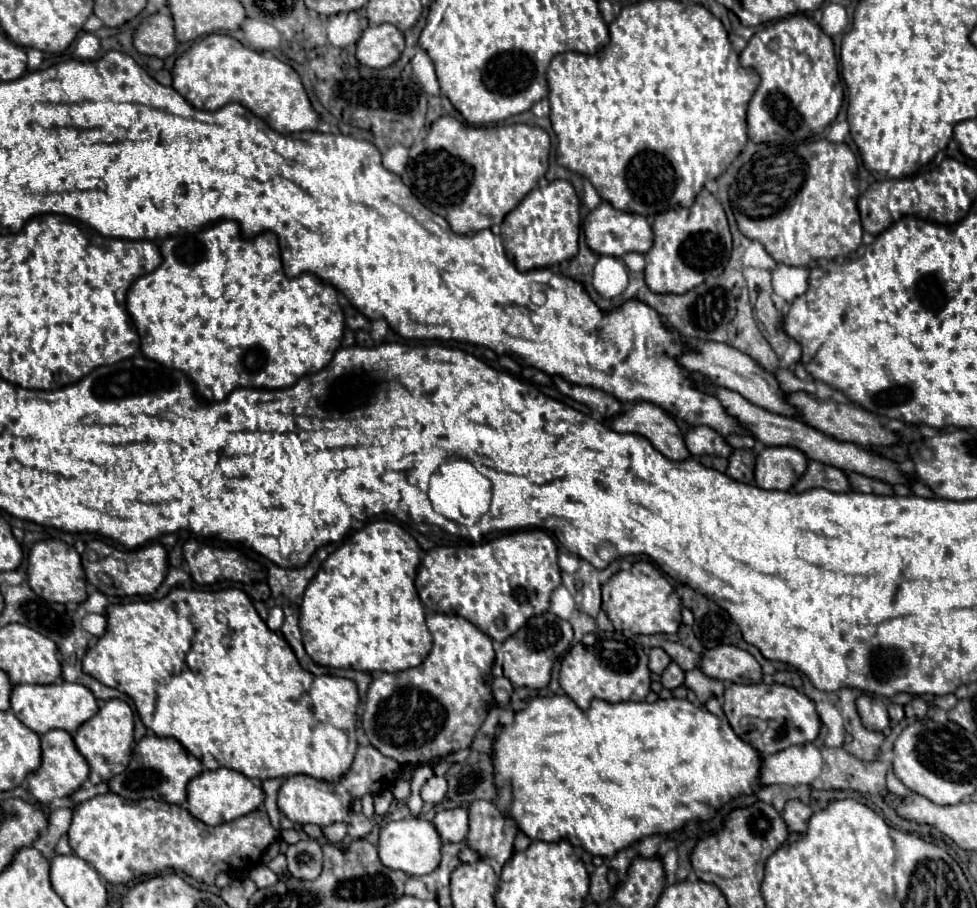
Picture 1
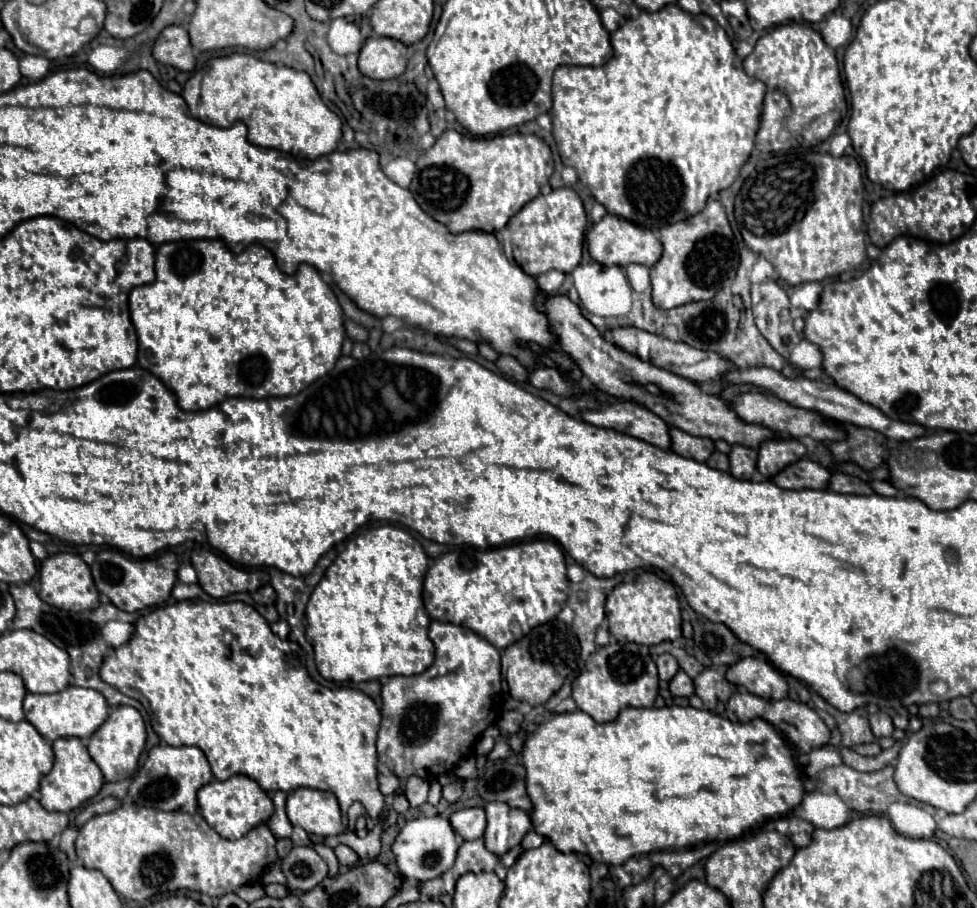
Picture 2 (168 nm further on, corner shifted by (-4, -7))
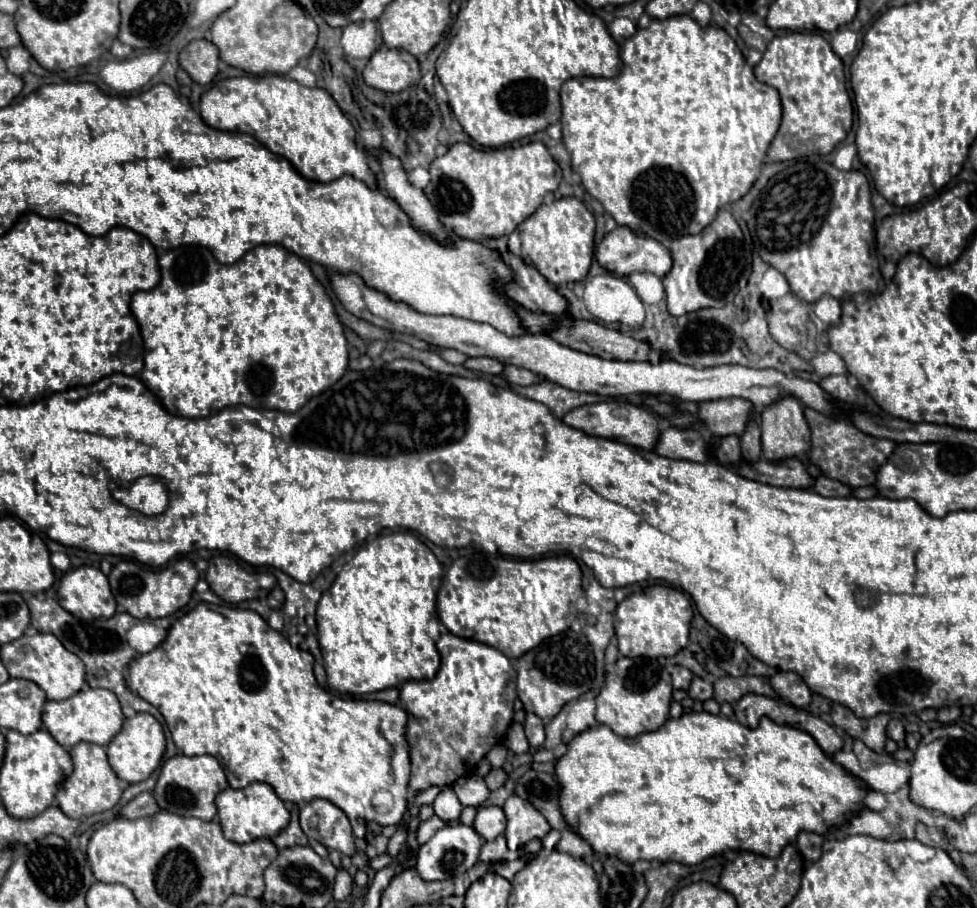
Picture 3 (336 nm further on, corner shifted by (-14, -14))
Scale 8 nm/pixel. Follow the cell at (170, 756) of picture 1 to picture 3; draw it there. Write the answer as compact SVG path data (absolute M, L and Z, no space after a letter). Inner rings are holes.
M176 755L168 759L162 765L154 797L160 805L160 809L182 815L182 817L198 817L202 821L212 821L216 815L216 805L214 799L218 791L224 791L228 787L226 775L222 765L216 761L212 755L198 755L198 757L186 757L186 755Z

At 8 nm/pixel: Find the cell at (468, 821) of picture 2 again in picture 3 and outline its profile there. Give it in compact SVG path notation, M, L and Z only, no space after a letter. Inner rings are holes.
M482 807L474 819L474 829L486 839L492 841L498 835L504 833L506 829L506 815L502 811L502 807Z

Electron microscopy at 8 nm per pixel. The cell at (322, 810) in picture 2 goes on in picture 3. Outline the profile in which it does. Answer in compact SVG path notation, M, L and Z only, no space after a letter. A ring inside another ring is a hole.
M314 799L306 803L300 811L302 831L322 843L328 849L340 851L348 857L354 855L354 835L348 817L342 809L334 807L334 803L326 799Z

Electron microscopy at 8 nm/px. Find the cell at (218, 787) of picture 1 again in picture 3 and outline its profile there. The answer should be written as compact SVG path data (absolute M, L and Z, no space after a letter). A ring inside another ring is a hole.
M250 783L244 789L228 787L226 791L222 791L222 795L218 795L216 807L218 807L222 831L226 839L234 843L250 843L254 839L272 839L282 829L286 829L290 821L290 813L284 807L284 801L278 799L274 789L266 783Z

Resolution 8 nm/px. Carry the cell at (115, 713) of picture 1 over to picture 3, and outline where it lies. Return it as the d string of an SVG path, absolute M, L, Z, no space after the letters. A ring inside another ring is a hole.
M138 713L132 719L124 721L120 733L108 743L108 761L114 773L126 783L140 783L152 775L160 765L166 751L166 737L162 725L150 713Z

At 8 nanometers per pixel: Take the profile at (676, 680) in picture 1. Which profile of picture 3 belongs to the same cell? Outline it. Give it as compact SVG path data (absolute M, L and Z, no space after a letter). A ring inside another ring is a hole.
M694 677L690 683L690 689L688 689L688 695L696 701L708 701L714 697L714 687L710 681L706 681L702 677Z

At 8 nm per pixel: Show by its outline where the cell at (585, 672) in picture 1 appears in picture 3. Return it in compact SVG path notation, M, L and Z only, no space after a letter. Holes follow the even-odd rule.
M620 657L614 663L614 669L606 675L604 687L596 697L596 719L610 727L616 735L636 737L648 731L656 731L666 723L670 701L672 679L656 659Z

